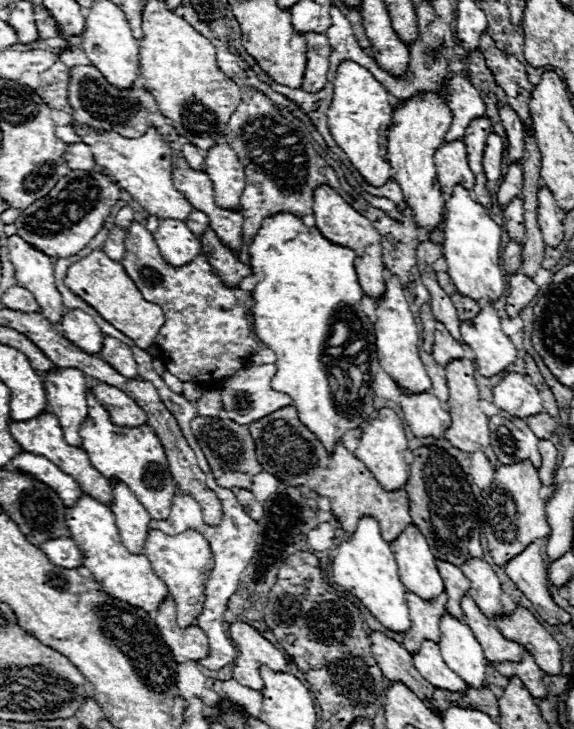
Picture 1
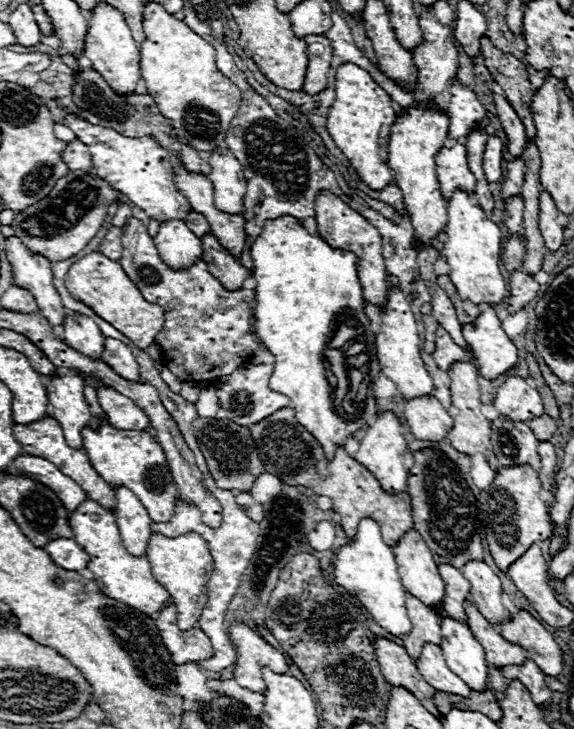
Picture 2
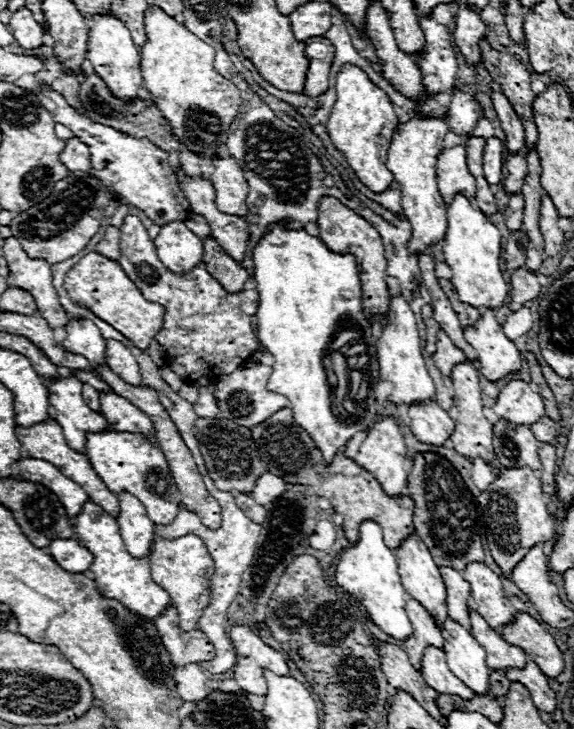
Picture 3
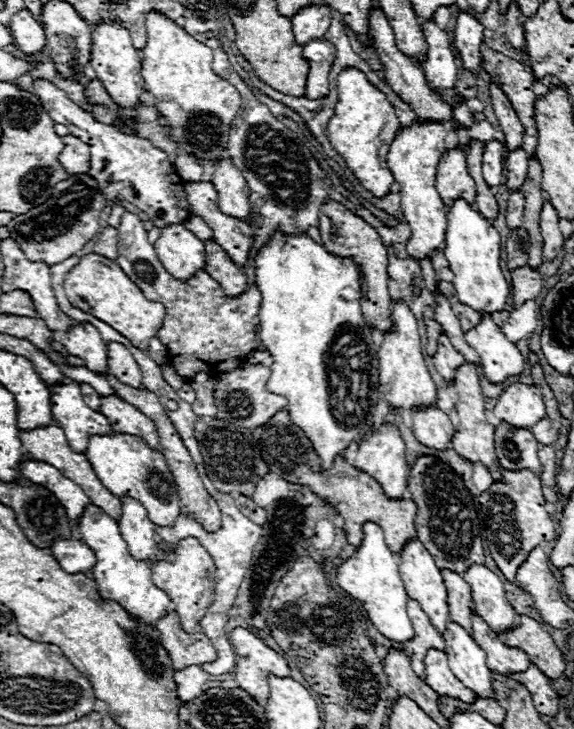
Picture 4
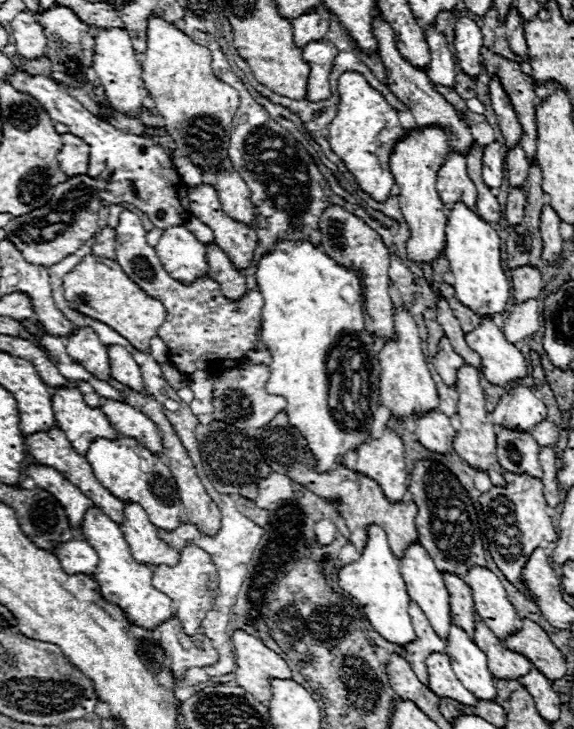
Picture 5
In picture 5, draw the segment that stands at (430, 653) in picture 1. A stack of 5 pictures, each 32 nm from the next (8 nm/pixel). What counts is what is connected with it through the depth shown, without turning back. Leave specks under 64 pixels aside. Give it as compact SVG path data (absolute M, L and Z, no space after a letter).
M430 654L426 660L430 690L436 696L450 696L452 700L462 700L462 704L478 704L476 696L462 686L450 668L450 660L446 654Z

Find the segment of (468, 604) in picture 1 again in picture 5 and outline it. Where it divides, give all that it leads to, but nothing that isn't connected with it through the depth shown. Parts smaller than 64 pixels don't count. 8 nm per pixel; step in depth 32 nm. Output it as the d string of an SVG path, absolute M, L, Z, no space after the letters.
M476 622L476 634L474 640L478 640L478 646L482 648L482 652L486 652L488 656L488 664L490 664L490 672L496 678L502 680L520 680L522 676L526 676L526 672L530 672L530 660L524 658L518 652L510 652L502 646L502 642L480 622Z

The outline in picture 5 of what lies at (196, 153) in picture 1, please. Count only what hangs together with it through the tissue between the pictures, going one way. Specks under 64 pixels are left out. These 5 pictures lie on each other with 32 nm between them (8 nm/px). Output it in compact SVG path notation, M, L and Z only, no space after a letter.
M178 158L178 160L174 162L174 166L176 166L176 170L178 170L178 174L182 176L182 182L184 182L186 186L190 186L190 184L204 184L202 172L200 172L188 158Z

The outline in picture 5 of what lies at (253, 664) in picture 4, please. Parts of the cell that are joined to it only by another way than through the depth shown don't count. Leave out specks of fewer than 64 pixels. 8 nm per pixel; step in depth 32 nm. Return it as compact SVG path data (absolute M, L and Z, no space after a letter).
M236 630L232 634L232 644L236 652L238 686L246 688L254 700L266 704L272 696L270 678L292 678L288 664L244 630Z

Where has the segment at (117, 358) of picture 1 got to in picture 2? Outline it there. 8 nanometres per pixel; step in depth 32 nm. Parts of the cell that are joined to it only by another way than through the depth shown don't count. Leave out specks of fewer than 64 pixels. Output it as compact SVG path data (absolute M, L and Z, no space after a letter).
M106 338L102 360L106 360L106 364L110 364L110 368L114 368L114 372L118 372L118 376L122 376L124 380L140 380L138 362L132 356L130 348L120 340Z

